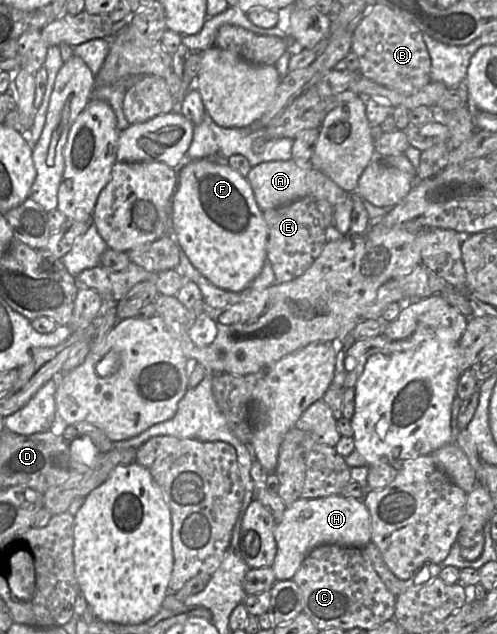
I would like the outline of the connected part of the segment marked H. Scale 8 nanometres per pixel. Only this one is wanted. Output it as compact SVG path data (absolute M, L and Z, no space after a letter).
M332 495L314 499L299 498L286 507L275 528L277 553L271 566L276 580L292 580L307 554L323 544L365 547L371 543L370 514L363 500Z

